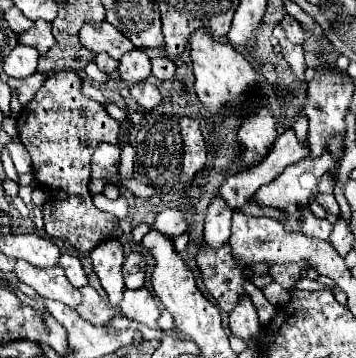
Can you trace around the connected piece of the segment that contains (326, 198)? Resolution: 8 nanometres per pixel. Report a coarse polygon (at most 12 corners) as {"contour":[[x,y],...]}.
{"contour":[[318,193],[318,203],[336,217],[340,215],[334,195]]}

